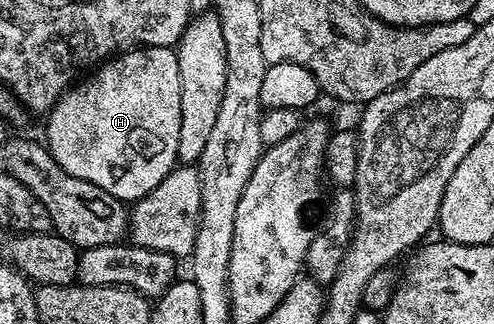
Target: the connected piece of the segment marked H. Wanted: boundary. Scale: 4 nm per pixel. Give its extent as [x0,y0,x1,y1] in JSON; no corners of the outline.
[45,46,181,204]

